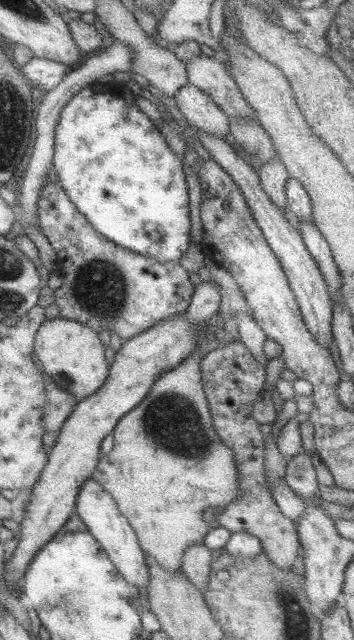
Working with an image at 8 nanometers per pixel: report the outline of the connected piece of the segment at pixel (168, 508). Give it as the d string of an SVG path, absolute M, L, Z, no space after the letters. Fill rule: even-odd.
M222 338L215 340L209 339L207 342L203 342L201 347L196 348L195 352L190 355L183 363L177 365L173 370L165 372L159 380L155 380L153 388L149 390L149 394L135 407L133 410L127 412L123 418L118 420L118 423L113 429L112 436L114 438L114 448L107 454L103 455L100 462L96 466L92 478L98 483L102 484L102 487L110 492L110 495L116 500L121 514L129 521L129 524L134 528L136 532L140 547L145 553L149 553L153 558L169 572L181 571L182 558L184 550L190 544L199 544L204 542L205 535L212 529L213 524L218 524L218 522L209 522L205 520L205 512L211 512L211 508L217 508L217 506L228 505L235 497L238 497L242 493L242 488L240 488L240 482L238 477L238 470L235 465L235 459L233 459L233 451L221 442L219 435L216 433L212 423L212 416L210 413L210 408L208 407L208 400L206 399L203 386L201 384L201 370L200 364L201 360L209 353L211 350L216 350L217 348L223 348L228 343Z

